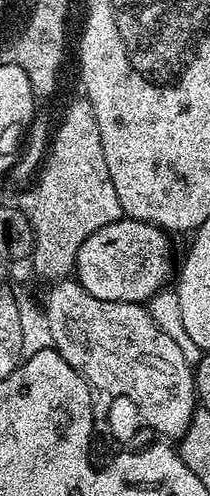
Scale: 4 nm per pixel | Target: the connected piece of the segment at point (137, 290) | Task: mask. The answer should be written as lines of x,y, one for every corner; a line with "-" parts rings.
121,217
119,222
98,228
98,232
94,232
94,236
90,236
86,244
82,244
76,257
75,281
80,282
85,292
98,300
147,303
158,291
169,285
174,274
172,242
168,238
171,238
169,231
161,230
152,222
139,222
133,218

